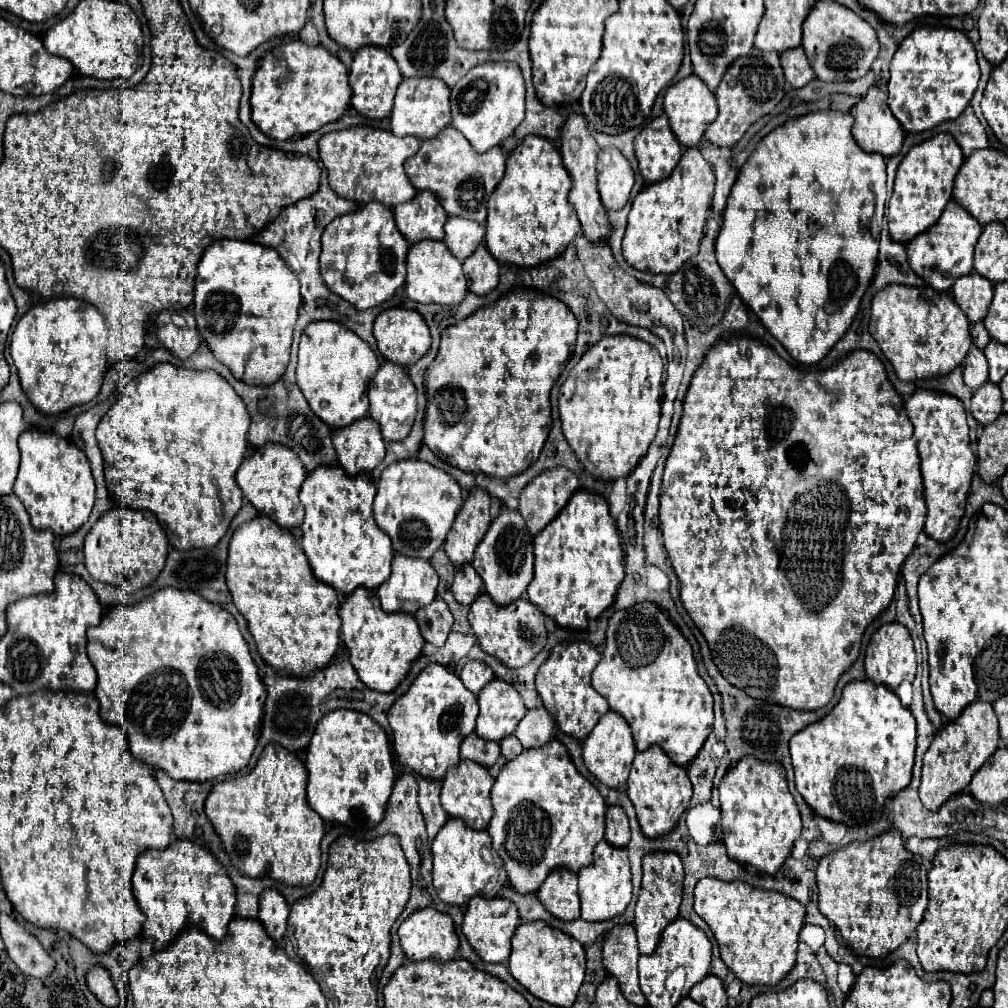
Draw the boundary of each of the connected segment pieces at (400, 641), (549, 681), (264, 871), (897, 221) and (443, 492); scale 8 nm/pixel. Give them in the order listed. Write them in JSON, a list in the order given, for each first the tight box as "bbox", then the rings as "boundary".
[{"bbox":[339,587,425,693],"boundary":[[[359,587],[351,595],[345,597],[345,601],[339,607],[339,617],[343,621],[343,625],[341,625],[341,641],[345,643],[345,647],[349,651],[349,661],[355,667],[359,679],[369,689],[383,691],[383,693],[393,691],[401,683],[401,679],[407,675],[411,663],[421,653],[423,643],[425,643],[423,637],[421,637],[421,633],[419,633],[419,627],[417,627],[417,621],[413,619],[413,615],[407,615],[407,613],[385,613],[381,609],[379,599],[377,599],[375,593],[371,589]]]},{"bbox":[537,643,609,741],"boundary":[[[559,643],[537,671],[537,691],[543,699],[543,705],[555,717],[561,731],[575,737],[577,741],[583,741],[597,721],[609,711],[607,701],[591,685],[591,673],[599,661],[601,653],[591,643]]]},{"bbox":[205,743,325,887],"boundary":[[[269,743],[251,773],[235,777],[231,783],[213,785],[205,801],[205,813],[241,875],[271,877],[301,887],[313,883],[319,871],[319,843],[325,823],[309,807],[305,783],[305,765],[283,745]]]},{"bbox":[889,133,963,243],"boundary":[[[939,133],[919,145],[913,145],[909,153],[903,157],[897,177],[895,189],[889,201],[889,231],[895,241],[909,243],[911,237],[923,233],[931,227],[943,213],[947,201],[951,199],[953,179],[963,163],[963,151],[955,145],[955,139],[949,133]]]},{"bbox":[373,459,461,559],"boundary":[[[407,459],[389,465],[381,473],[373,511],[377,525],[389,533],[397,553],[431,559],[431,555],[443,545],[461,503],[461,487],[449,473],[421,459]]]}]

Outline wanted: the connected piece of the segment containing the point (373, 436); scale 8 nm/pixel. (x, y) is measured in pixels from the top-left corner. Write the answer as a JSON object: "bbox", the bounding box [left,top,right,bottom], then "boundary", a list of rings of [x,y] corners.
{"bbox":[333,417,385,475],"boundary":[[[363,417],[349,427],[333,431],[333,445],[341,467],[349,475],[373,471],[385,459],[385,441],[379,423]]]}

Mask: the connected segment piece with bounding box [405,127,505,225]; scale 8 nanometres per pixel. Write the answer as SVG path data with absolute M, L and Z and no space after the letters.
M447 127L431 141L421 143L419 151L405 161L405 173L415 189L427 189L435 193L447 215L465 217L485 225L487 199L503 179L505 155L501 147L491 147L487 153L477 153L461 131Z

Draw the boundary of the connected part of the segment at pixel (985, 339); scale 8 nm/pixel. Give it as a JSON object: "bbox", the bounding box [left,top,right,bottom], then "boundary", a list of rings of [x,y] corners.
{"bbox":[971,321,991,349],"boundary":[[[983,321],[971,325],[971,337],[973,337],[973,343],[975,343],[979,349],[983,349],[983,347],[989,343],[989,339],[991,339],[989,333],[987,333],[987,329],[985,329],[985,325],[983,325]]]}

